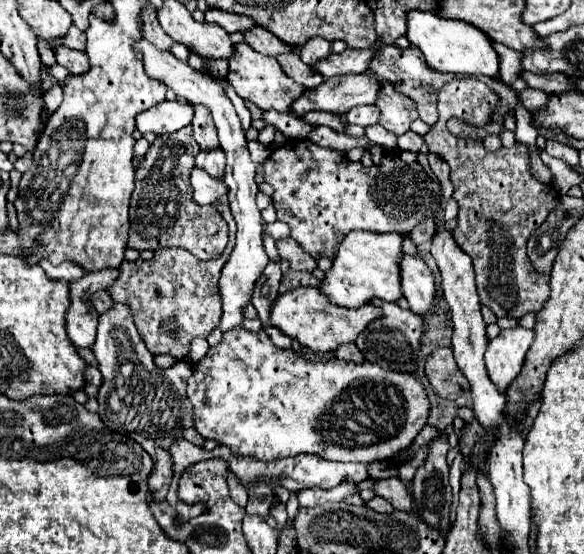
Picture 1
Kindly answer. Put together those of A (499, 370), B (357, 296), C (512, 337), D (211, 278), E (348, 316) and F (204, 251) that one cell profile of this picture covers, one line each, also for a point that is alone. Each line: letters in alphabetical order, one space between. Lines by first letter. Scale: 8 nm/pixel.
A C
B
D
E
F

